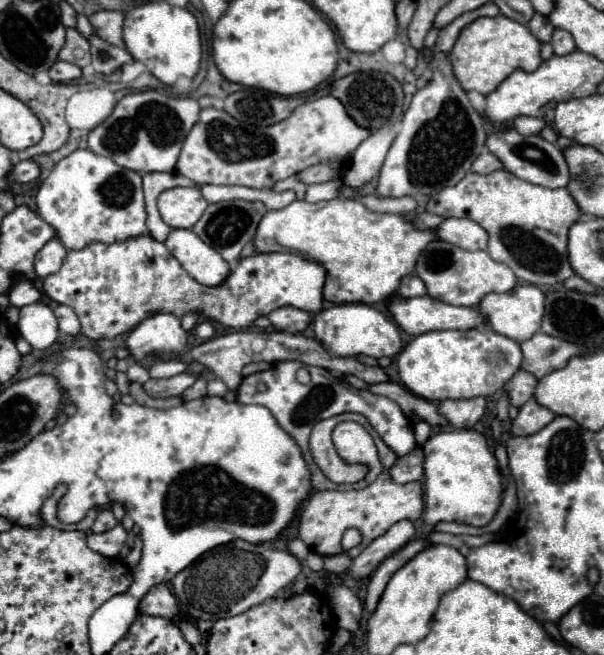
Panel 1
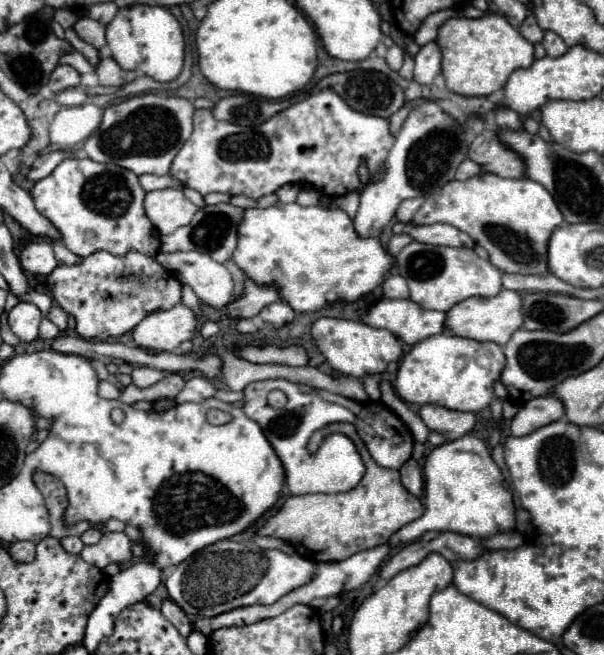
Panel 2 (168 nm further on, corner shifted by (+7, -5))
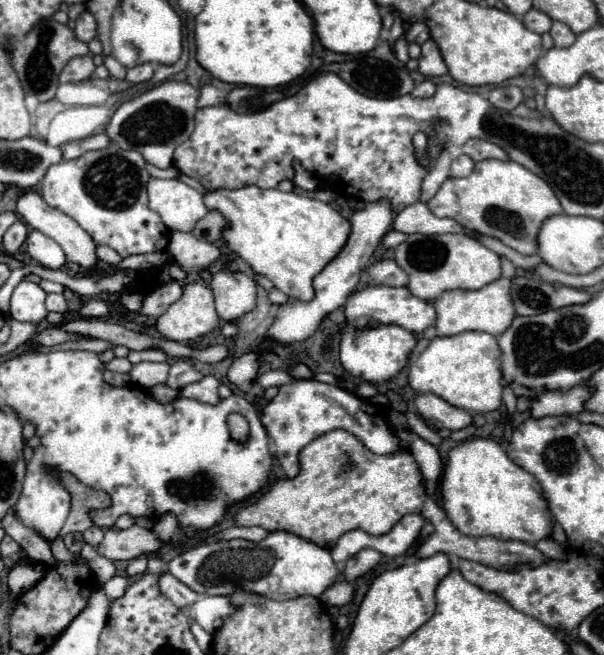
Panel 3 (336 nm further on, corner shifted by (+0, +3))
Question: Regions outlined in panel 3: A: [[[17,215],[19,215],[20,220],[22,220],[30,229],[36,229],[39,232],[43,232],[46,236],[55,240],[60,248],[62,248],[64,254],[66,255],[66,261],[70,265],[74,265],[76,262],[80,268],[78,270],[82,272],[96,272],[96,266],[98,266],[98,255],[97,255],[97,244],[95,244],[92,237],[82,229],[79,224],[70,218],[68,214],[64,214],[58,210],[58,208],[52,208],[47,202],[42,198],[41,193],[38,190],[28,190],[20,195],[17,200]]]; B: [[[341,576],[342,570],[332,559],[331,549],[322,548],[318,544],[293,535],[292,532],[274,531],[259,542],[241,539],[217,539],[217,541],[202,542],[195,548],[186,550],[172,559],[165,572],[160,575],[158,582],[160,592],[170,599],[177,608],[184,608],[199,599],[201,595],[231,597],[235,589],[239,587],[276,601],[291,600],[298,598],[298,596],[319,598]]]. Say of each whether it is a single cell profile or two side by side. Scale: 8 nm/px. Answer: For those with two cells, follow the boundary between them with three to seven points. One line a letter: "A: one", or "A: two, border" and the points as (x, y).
A: one
B: two, border (166, 570), (183, 582), (200, 595)

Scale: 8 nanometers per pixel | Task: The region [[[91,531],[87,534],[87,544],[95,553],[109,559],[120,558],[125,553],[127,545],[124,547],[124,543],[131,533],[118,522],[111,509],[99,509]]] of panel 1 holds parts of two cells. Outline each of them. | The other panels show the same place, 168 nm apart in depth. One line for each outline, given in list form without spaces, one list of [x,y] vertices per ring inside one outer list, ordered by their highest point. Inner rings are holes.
[[[101,508],[99,509],[98,516],[94,520],[94,524],[91,527],[91,533],[105,533],[109,529],[113,529],[118,524],[118,520],[114,517],[111,509]]]
[[[118,522],[113,529],[109,529],[105,533],[87,534],[87,544],[89,549],[103,555],[104,558],[120,558],[127,549],[127,545],[124,547],[126,537],[130,539],[131,533],[127,532],[121,522]]]

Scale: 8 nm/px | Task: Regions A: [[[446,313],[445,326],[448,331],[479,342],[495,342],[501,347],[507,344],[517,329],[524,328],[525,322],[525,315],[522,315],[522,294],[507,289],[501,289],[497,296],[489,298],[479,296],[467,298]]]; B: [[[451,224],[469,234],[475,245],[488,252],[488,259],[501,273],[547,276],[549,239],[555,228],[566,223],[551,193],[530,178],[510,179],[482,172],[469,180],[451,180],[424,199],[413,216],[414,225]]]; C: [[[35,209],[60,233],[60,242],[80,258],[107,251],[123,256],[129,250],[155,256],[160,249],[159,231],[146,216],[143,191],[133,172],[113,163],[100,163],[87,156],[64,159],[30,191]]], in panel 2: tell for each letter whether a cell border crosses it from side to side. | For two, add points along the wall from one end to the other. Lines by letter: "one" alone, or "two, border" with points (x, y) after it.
A: one
B: one
C: one

